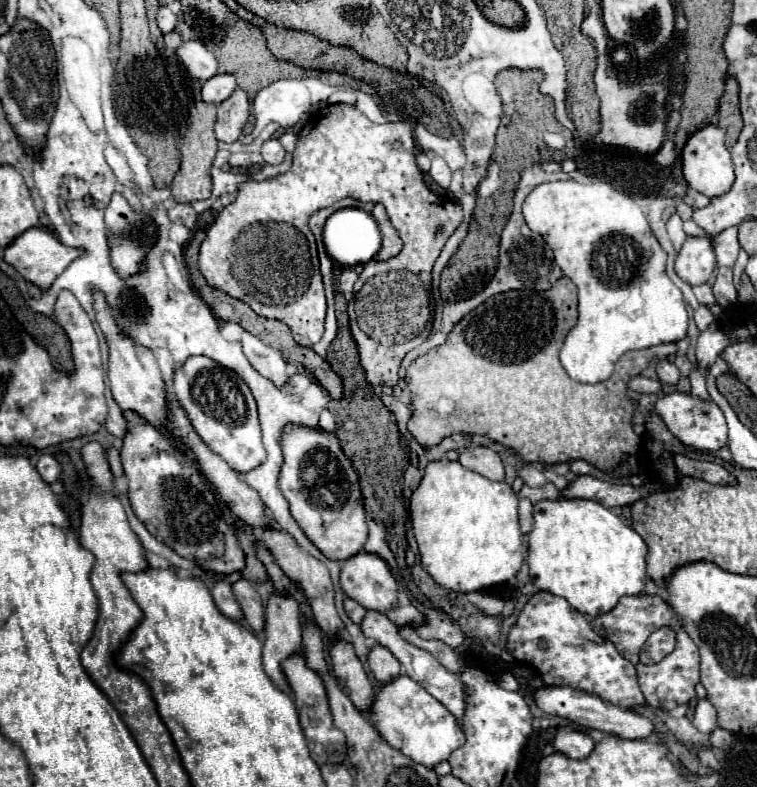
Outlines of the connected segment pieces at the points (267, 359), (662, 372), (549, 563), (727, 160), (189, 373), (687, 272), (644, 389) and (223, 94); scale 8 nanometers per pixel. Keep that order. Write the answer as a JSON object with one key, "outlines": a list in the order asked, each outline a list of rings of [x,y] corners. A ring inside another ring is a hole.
{"outlines":[[[[245,333],[243,335],[243,353],[247,355],[247,359],[251,361],[255,371],[259,371],[263,377],[273,381],[279,389],[289,385],[291,377],[285,371],[285,361],[279,355],[279,351],[275,351],[273,347],[267,347],[255,335]]],[[[663,359],[663,361],[657,363],[657,375],[659,375],[659,379],[661,379],[663,383],[671,383],[671,385],[675,385],[677,379],[679,379],[679,369],[675,367],[673,361]]],[[[591,499],[539,501],[533,509],[533,529],[528,533],[528,539],[527,563],[529,563],[533,585],[539,591],[547,591],[567,599],[573,609],[589,617],[609,613],[617,605],[619,597],[639,595],[645,589],[645,581],[647,581],[645,541],[599,501],[591,501]]],[[[709,123],[689,135],[689,139],[681,151],[681,161],[683,161],[683,175],[685,175],[685,181],[689,183],[689,187],[697,189],[699,193],[703,193],[707,197],[719,197],[719,195],[727,193],[735,181],[731,153],[725,147],[725,131],[717,123]]],[[[191,357],[175,373],[171,391],[179,405],[185,409],[193,429],[203,439],[203,443],[221,455],[233,471],[247,473],[265,463],[267,453],[261,441],[257,403],[251,389],[235,371],[217,365],[209,357]]],[[[687,237],[675,259],[675,273],[689,285],[701,285],[709,281],[715,265],[713,241],[709,237]]],[[[635,375],[629,381],[629,389],[637,391],[637,393],[661,393],[661,383],[643,375]]],[[[215,75],[203,83],[203,101],[219,105],[235,91],[235,87],[237,83],[233,75]]]]}

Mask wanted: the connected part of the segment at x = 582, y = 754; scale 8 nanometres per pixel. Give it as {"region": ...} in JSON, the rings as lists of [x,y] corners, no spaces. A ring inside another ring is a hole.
{"region":[[[559,727],[553,739],[553,745],[559,753],[571,759],[585,759],[595,749],[595,743],[587,733],[575,731],[571,727]]]}

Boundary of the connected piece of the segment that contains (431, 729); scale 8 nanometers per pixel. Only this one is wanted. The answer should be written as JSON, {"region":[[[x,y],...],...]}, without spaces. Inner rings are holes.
{"region":[[[399,675],[399,679],[383,685],[383,689],[375,695],[369,719],[391,747],[403,751],[403,755],[415,759],[415,763],[421,763],[429,769],[449,759],[449,755],[466,741],[455,717],[427,693],[424,687],[407,675]]]}

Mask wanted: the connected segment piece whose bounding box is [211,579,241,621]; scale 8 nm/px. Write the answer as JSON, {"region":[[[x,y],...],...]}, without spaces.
{"region":[[[217,581],[215,587],[211,589],[211,595],[215,599],[215,605],[219,607],[219,611],[223,615],[227,615],[229,619],[241,619],[241,607],[233,595],[233,589],[231,589],[231,583],[229,581]]]}

